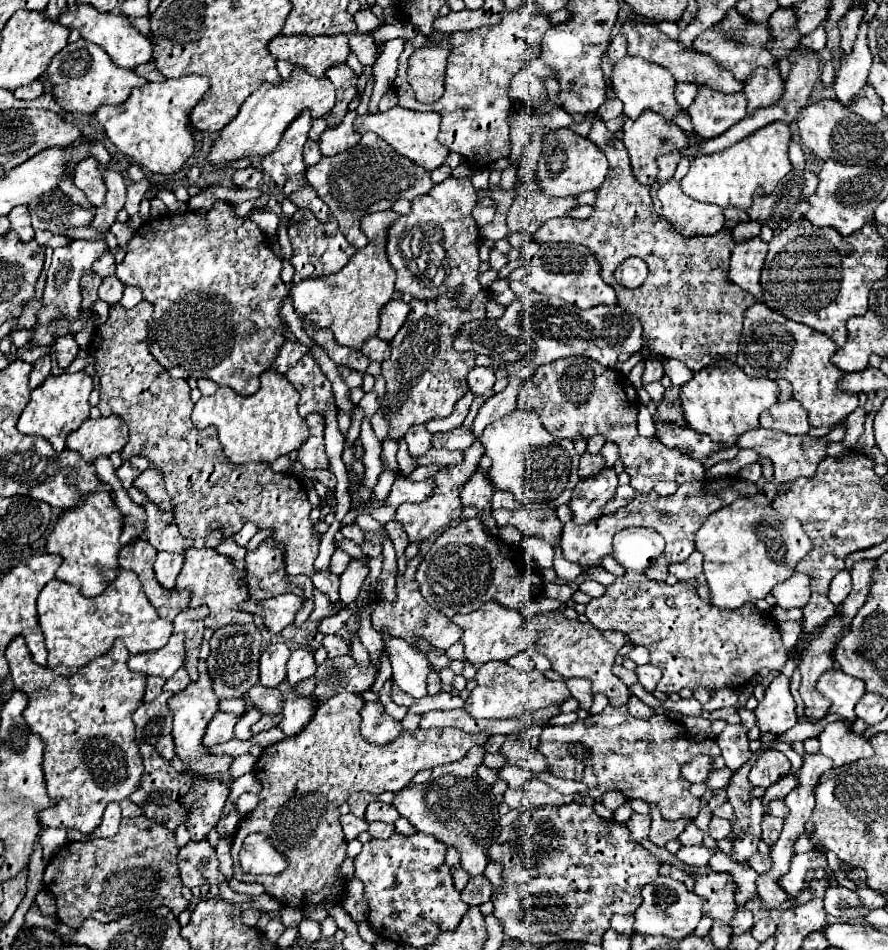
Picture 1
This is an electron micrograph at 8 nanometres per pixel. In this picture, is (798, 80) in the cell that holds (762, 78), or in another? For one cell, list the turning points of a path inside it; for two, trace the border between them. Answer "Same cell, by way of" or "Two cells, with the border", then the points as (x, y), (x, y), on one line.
Two cells, with the border (747, 116), (752, 115), (761, 107), (769, 107), (769, 105), (777, 103), (782, 97), (782, 92), (785, 90), (786, 81)

